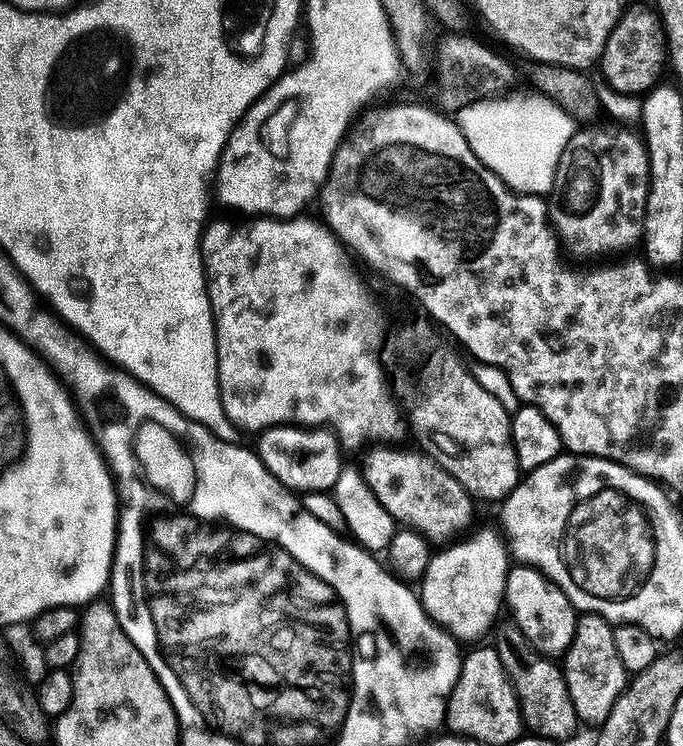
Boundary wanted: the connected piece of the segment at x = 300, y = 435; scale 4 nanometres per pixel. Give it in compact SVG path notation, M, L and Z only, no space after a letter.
M277 426L259 433L258 455L270 474L280 479L289 490L299 493L327 492L332 490L342 469L341 441L335 432L324 426Z

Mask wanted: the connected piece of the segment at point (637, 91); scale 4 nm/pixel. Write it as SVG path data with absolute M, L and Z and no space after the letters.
M629 7L606 42L598 68L604 71L603 83L615 92L639 97L651 92L661 79L660 70L666 64L666 42L657 17L653 13L652 16L642 8Z

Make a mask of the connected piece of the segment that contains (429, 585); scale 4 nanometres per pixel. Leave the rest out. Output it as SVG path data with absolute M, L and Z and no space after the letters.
M480 528L473 536L444 546L449 548L441 552L440 549L433 551L428 569L418 584L424 613L461 642L478 639L488 627L489 631L497 623L501 615L510 549L501 533L497 529L496 532L492 528Z

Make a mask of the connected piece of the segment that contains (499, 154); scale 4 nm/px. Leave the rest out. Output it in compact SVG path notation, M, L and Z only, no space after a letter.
M510 94L495 100L480 100L459 109L458 123L462 134L468 139L470 150L491 172L496 172L500 181L513 192L523 192L529 196L543 197L544 192L552 192L556 186L556 167L565 159L568 143L578 131L573 120L554 101L543 94L536 96L516 96Z

